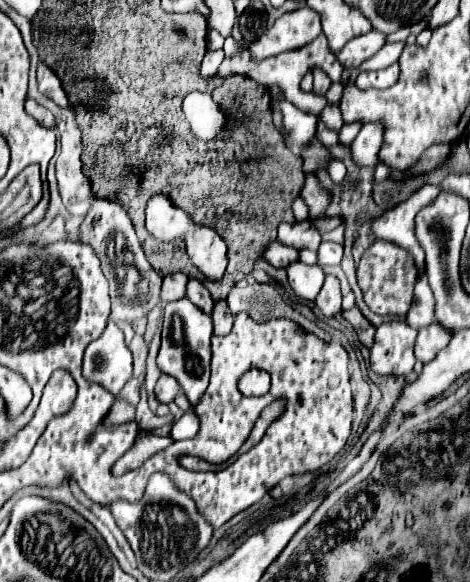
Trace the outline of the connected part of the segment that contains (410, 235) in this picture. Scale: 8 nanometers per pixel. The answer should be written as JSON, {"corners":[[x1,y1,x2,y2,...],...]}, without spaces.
{"corners":[[424,186,414,196,390,208,384,216,376,218,372,224,376,238,382,238,406,248,414,256,414,262,418,268,424,268,424,250,414,234,414,218,424,206,434,202,438,194,440,190,436,186]]}

